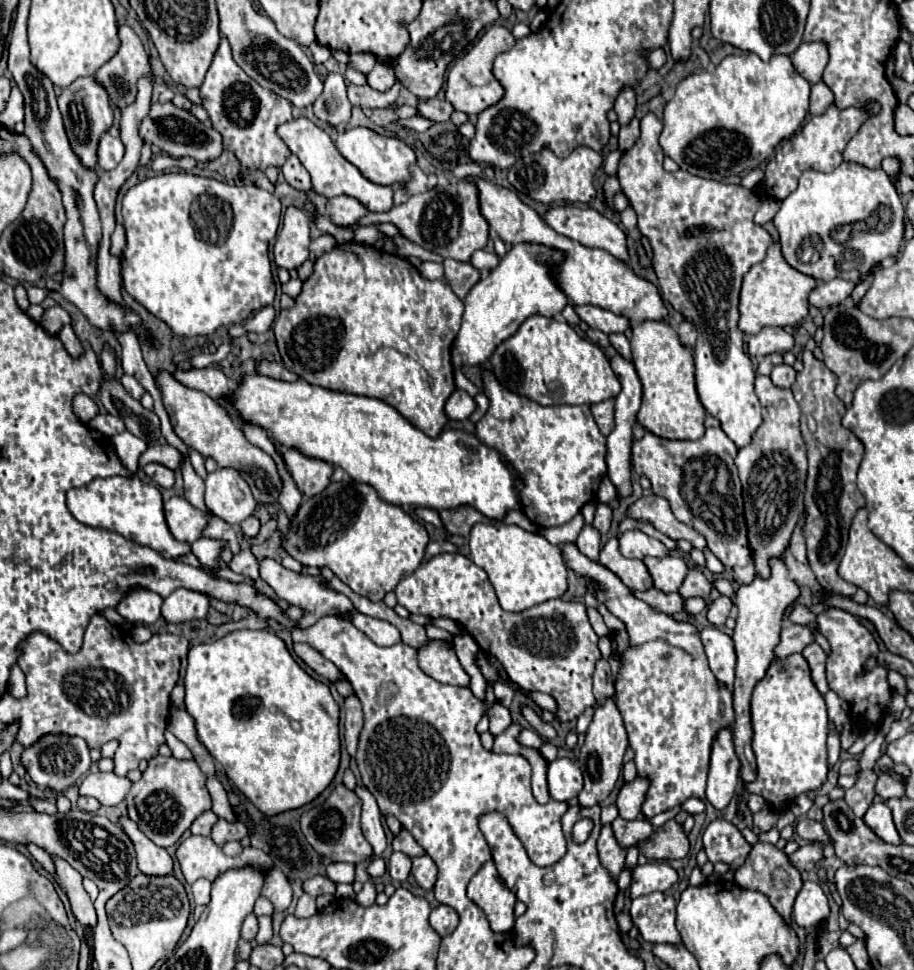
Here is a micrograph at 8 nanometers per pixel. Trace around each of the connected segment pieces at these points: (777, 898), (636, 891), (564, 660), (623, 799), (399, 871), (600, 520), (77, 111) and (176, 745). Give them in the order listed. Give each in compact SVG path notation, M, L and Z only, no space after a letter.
M753 844L751 852L749 852L749 860L745 860L745 864L741 864L741 868L735 870L735 882L741 886L741 888L747 888L747 890L757 890L757 892L763 892L769 902L775 906L775 910L787 920L791 916L791 908L793 908L793 902L795 902L795 896L797 892L801 890L801 874L797 868L793 868L789 862L787 862L787 856L785 852L781 852L779 848L775 848L773 844Z
M665 862L637 866L631 874L629 896L631 900L635 900L639 896L647 896L653 892L667 892L675 882L677 882L677 872Z
M439 554L421 564L411 576L397 584L395 594L399 594L397 602L411 614L451 618L457 622L475 638L483 652L503 664L509 678L521 688L553 696L557 702L555 720L571 722L579 718L587 706L595 704L591 684L601 652L583 604L547 600L521 614L505 612L497 602L487 572L461 554Z
M635 776L635 780L625 782L617 794L619 816L625 820L635 820L641 812L641 804L645 802L645 792L649 790L647 776Z
M393 852L389 858L389 864L387 864L387 870L393 880L403 882L411 874L411 858L405 856L405 852Z
M599 504L597 512L595 512L595 520L593 520L593 528L597 528L601 534L607 534L611 526L611 508L605 504Z
M77 78L71 86L63 88L59 100L59 110L63 116L63 124L69 136L69 144L77 158L81 160L81 166L95 170L97 168L97 144L101 140L101 134L107 132L113 124L113 112L109 106L107 92L95 82L95 78Z
M169 730L165 732L165 740L167 740L167 746L171 748L171 752L173 752L175 758L179 758L179 760L187 760L187 758L193 756L191 750L189 750L177 736L173 736Z

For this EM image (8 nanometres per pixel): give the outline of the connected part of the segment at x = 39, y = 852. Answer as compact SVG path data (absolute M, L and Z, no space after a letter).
M29 844L27 846L29 848L29 852L31 852L31 856L53 876L55 874L55 864L53 864L53 858L51 858L51 854L49 852L45 852L43 848L39 848L39 846L35 846L35 844Z

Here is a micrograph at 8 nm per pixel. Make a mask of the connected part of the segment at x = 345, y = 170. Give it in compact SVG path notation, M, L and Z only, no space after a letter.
M305 116L293 118L285 124L281 124L277 128L279 138L287 144L287 148L299 156L301 164L307 168L307 172L311 174L311 182L313 182L313 190L325 198L333 198L339 194L347 194L357 198L359 202L363 202L371 212L381 212L381 210L389 210L393 206L393 188L391 186L379 186L369 182L349 160L345 160L341 156L341 152L337 150L337 146L333 144L331 136L319 128L315 122L307 120Z

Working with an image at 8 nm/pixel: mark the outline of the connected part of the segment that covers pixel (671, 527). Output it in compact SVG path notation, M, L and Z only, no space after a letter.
M649 494L649 496L641 496L639 500L635 500L629 508L627 508L627 518L639 520L643 524L651 524L655 526L659 532L671 536L673 540L685 538L689 540L695 548L703 550L705 548L705 538L695 532L693 528L681 524L673 512L669 510L669 502L657 494Z

